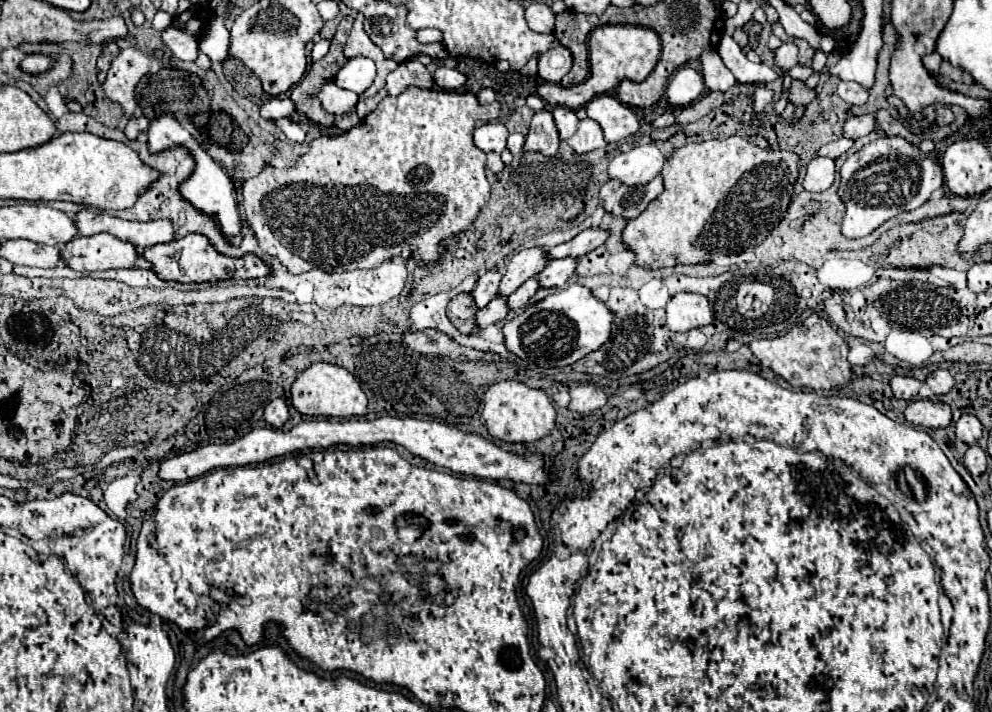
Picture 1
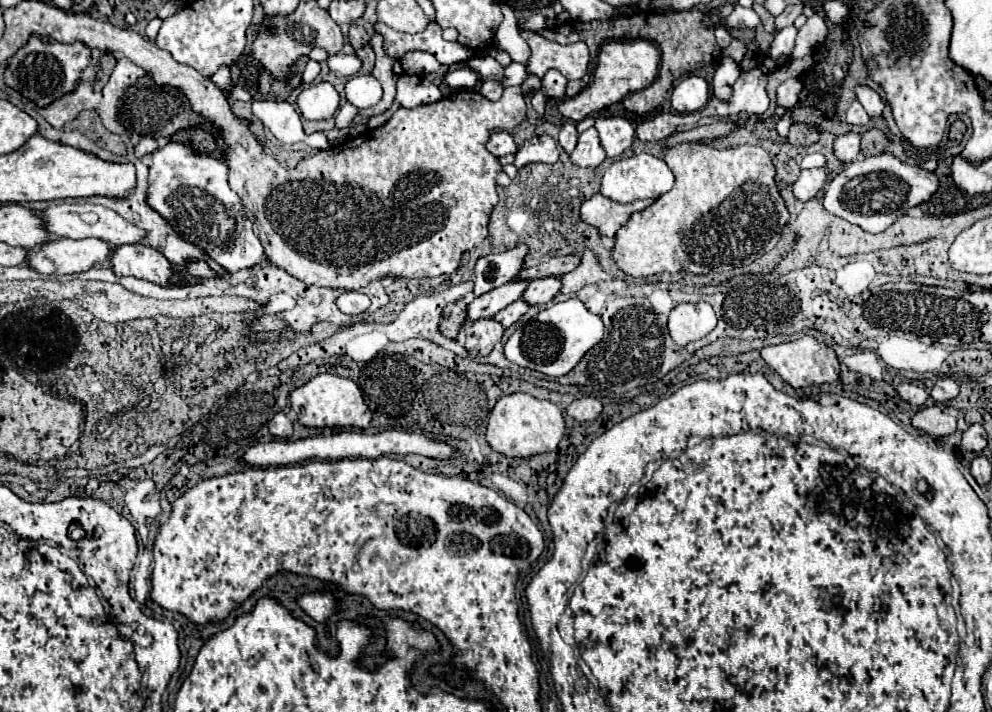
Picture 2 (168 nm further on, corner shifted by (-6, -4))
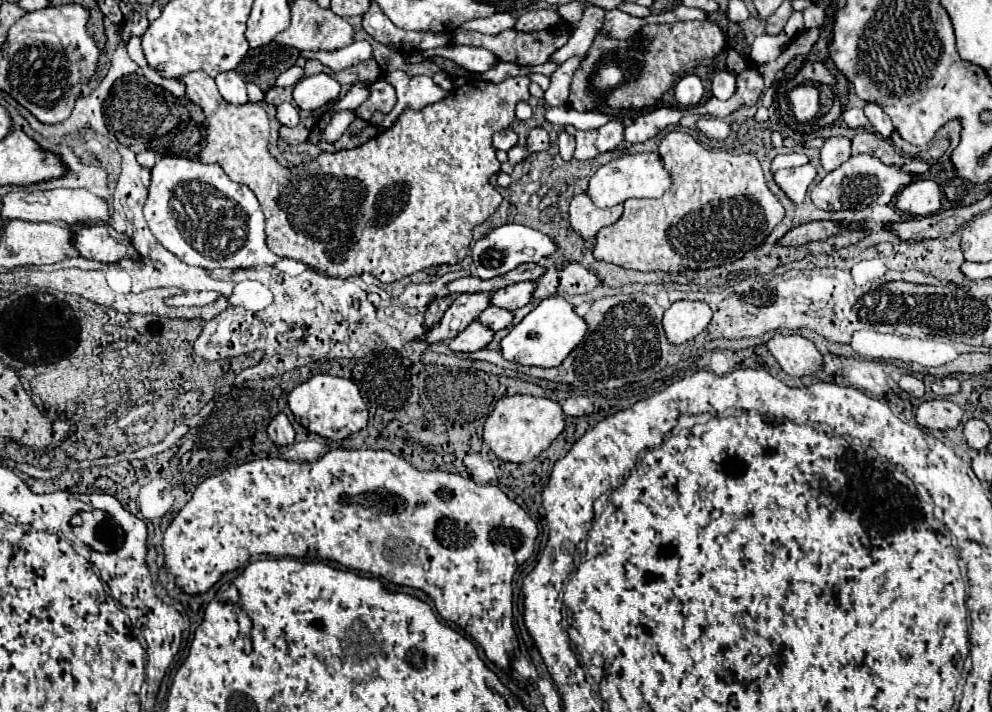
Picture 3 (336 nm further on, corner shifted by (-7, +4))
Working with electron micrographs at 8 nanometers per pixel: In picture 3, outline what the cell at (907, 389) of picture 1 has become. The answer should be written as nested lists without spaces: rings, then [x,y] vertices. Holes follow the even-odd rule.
[[[902,376],[898,384],[900,384],[900,388],[902,388],[904,392],[908,392],[910,396],[916,396],[916,398],[922,398],[922,396],[924,396],[924,384],[922,384],[922,380],[918,380],[916,376]]]

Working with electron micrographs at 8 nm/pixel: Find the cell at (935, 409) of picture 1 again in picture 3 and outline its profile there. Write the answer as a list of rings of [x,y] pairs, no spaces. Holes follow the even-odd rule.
[[[934,398],[928,402],[922,402],[916,410],[916,422],[922,428],[930,430],[950,430],[956,428],[962,420],[962,408],[958,408],[954,402],[946,398]]]

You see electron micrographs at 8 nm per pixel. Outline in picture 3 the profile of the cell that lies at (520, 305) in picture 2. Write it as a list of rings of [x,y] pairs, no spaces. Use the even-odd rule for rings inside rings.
[[[488,306],[488,308],[480,314],[478,322],[484,324],[484,326],[488,326],[490,330],[498,332],[498,330],[506,328],[506,326],[512,322],[512,312],[504,310],[504,308],[498,308],[498,306]]]

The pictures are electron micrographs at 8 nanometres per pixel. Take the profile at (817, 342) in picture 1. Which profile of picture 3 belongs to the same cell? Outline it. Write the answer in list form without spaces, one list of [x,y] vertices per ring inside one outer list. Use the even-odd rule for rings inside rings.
[[[776,334],[766,342],[766,346],[782,370],[792,378],[812,374],[822,366],[822,354],[810,340],[798,334]]]

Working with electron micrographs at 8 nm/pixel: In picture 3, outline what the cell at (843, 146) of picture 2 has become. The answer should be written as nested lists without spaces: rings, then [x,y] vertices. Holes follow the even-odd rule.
[[[844,136],[828,138],[826,144],[820,150],[820,164],[826,172],[836,170],[840,164],[844,164],[850,158],[850,140]]]

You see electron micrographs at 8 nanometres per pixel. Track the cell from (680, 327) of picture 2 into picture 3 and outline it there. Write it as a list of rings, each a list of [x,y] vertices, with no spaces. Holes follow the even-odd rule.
[[[678,300],[674,302],[662,318],[662,328],[670,344],[686,344],[696,338],[710,322],[712,310],[704,302],[688,302]]]

